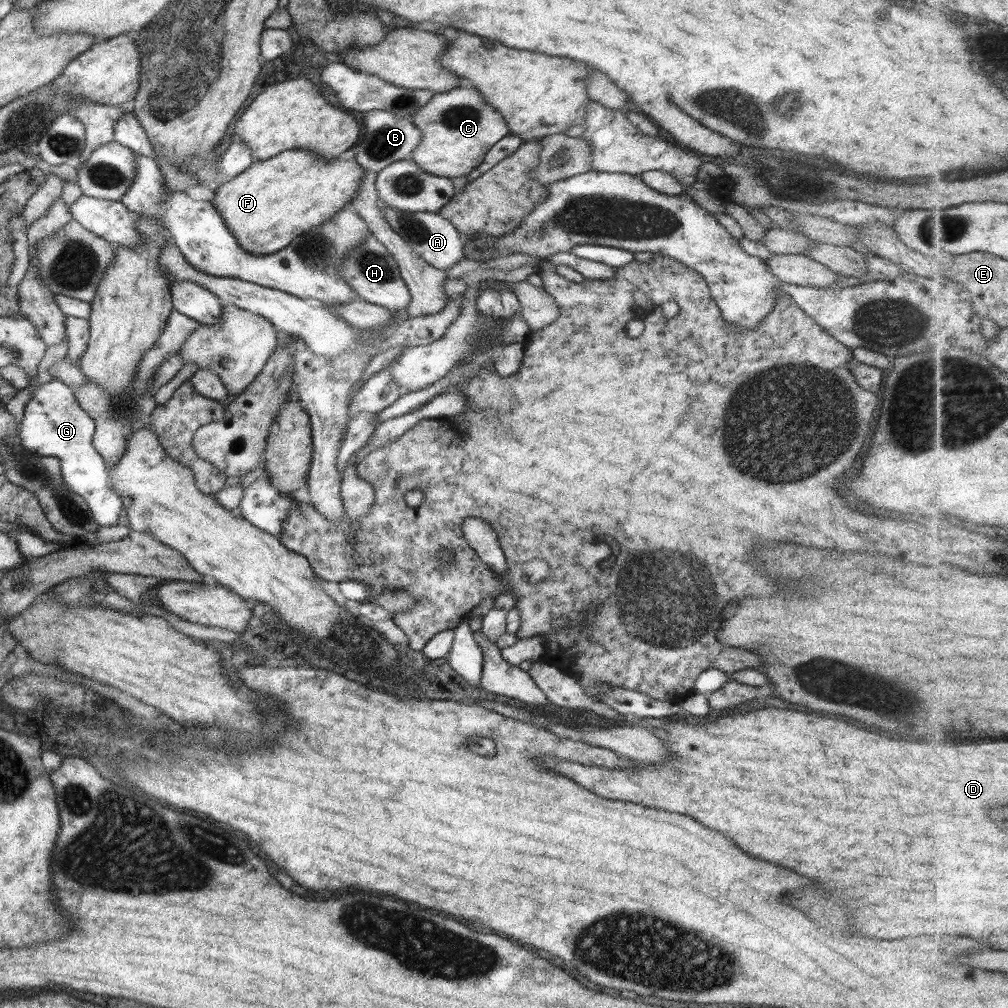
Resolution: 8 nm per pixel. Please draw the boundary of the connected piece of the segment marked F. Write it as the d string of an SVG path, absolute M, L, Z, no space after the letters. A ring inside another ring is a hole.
M305 149L284 150L262 161L253 160L247 170L220 184L209 202L244 251L271 254L346 208L365 175L354 158L324 159Z

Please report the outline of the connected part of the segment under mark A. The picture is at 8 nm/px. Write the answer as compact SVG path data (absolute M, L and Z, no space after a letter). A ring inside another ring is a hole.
M380 203L383 220L404 240L416 255L441 272L447 272L453 263L463 259L465 241L461 233L439 213L403 212Z

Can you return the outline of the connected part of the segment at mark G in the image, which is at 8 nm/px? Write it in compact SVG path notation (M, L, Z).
M51 379L47 383L42 383L30 388L29 400L25 404L23 417L20 423L19 438L22 440L24 450L27 449L39 457L50 456L59 459L62 479L69 490L74 495L79 495L90 510L92 522L96 526L91 532L85 533L82 541L84 545L94 547L96 543L96 531L105 526L117 525L117 518L121 514L121 498L106 485L106 464L103 457L93 448L92 434L94 433L94 422L89 418L74 399L72 389L65 386L59 380Z

